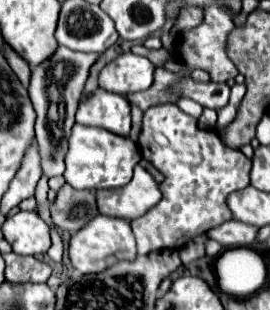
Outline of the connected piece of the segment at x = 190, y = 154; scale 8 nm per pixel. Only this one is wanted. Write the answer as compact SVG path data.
M160 103L150 107L144 113L142 131L138 135L138 147L144 159L148 159L158 171L164 173L164 181L160 183L162 199L154 205L146 215L132 221L132 231L136 235L136 247L138 255L150 255L160 249L180 249L188 239L202 235L204 231L210 231L224 221L232 219L232 213L226 205L226 197L232 191L238 191L242 187L250 185L250 165L252 161L236 149L226 147L216 131L204 131L196 125L196 119L182 113L176 103Z

